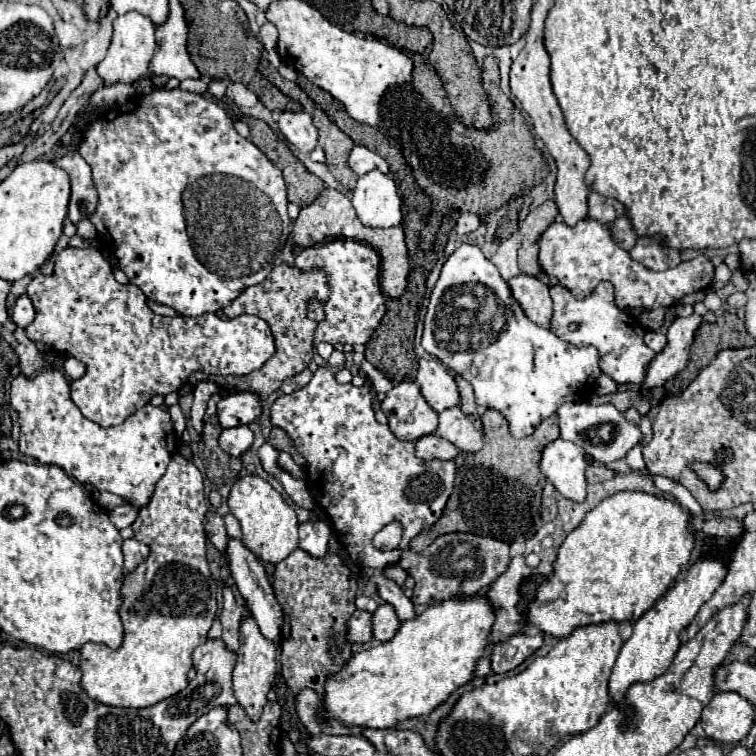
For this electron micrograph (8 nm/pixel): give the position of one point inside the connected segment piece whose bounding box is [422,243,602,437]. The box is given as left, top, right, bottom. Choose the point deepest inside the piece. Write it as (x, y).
(474, 325)

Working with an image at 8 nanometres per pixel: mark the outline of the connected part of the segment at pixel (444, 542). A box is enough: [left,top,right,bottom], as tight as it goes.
[398,533,510,605]

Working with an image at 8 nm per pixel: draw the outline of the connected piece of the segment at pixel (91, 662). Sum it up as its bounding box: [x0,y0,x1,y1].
[80,455,216,707]

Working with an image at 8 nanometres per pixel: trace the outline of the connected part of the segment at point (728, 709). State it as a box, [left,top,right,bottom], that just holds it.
[702,693,754,743]

